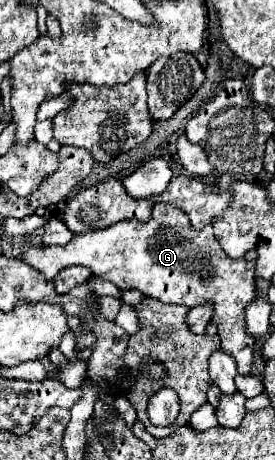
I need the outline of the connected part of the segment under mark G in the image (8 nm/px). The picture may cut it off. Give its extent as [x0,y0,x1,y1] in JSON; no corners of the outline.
[23,204,257,374]

